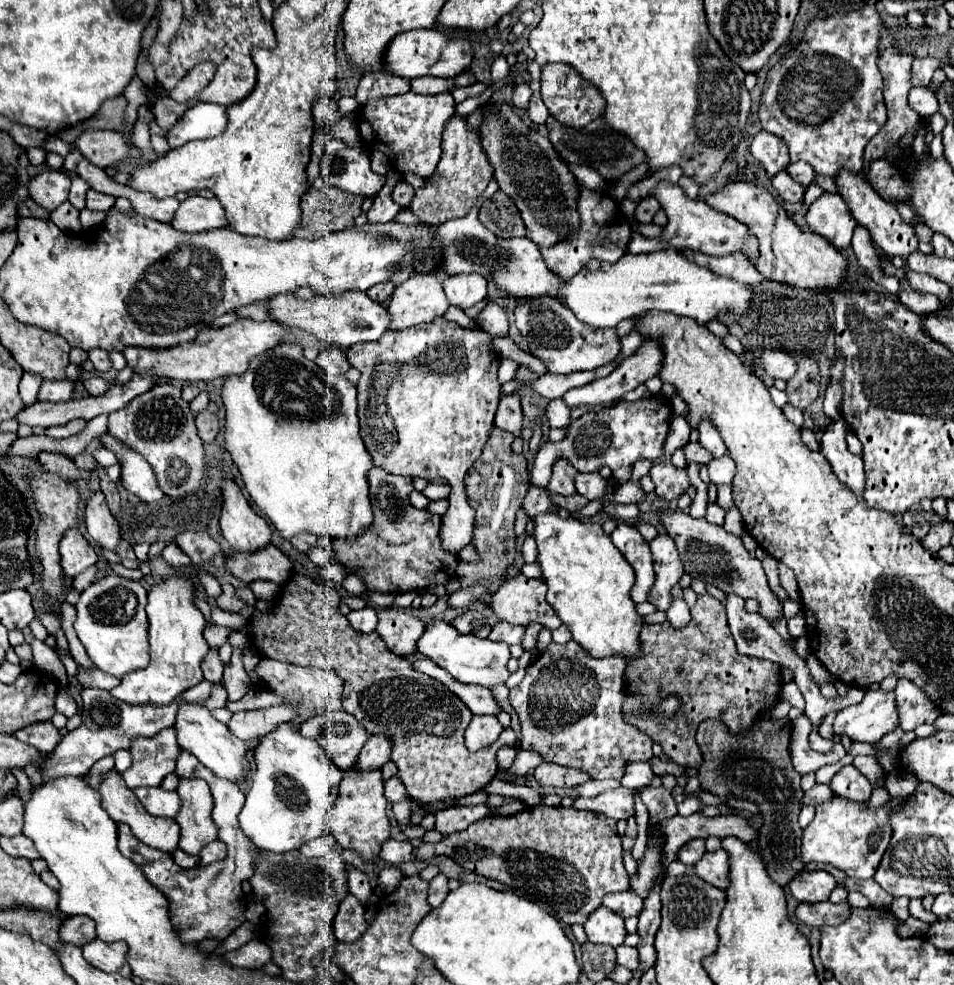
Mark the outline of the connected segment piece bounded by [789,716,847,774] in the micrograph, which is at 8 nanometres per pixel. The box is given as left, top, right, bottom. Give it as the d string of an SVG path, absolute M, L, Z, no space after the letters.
M799 716L795 722L793 722L793 732L791 732L791 760L793 760L793 768L799 772L799 774L807 774L807 772L815 772L819 770L821 766L825 764L833 764L833 762L839 762L847 752L843 748L843 744L835 744L831 748L831 752L827 754L821 754L821 752L815 752L811 746L809 746L809 734L811 734L811 728L813 724L809 722L809 718L805 716Z

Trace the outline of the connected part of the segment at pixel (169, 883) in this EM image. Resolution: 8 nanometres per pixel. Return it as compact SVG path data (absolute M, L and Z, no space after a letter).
M183 750L177 758L177 770L175 774L179 778L201 778L209 784L215 808L213 808L213 820L219 828L219 840L227 844L227 858L209 866L195 866L191 870L185 870L175 864L173 856L169 852L161 852L153 846L145 846L141 840L137 840L129 826L119 824L119 850L123 856L133 860L145 874L145 878L159 888L165 898L171 904L171 922L175 930L179 932L179 938L183 944L197 944L201 940L213 938L213 940L225 940L235 928L239 928L245 922L245 894L241 890L241 882L249 880L253 876L253 866L259 858L257 846L245 838L245 832L241 830L237 816L241 812L241 806L245 802L245 794L237 784L225 782L223 778L217 778L211 774L211 770L205 770L193 754Z

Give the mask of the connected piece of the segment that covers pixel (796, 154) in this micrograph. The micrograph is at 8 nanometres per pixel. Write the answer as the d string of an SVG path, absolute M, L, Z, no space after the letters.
M865 6L853 12L815 16L807 24L803 40L793 50L783 54L779 64L769 70L765 92L761 96L761 106L759 106L759 122L765 132L771 132L785 140L791 162L803 160L811 164L816 173L831 176L831 178L835 178L839 170L849 170L849 172L861 170L863 150L867 142L885 126L885 118L887 118L885 98L883 98L883 78L877 66L881 32L885 30L889 30L889 34L895 36L895 42L901 52L913 56L911 44L915 44L915 38L913 38L911 26L903 24L903 26L891 28L883 22L875 6Z

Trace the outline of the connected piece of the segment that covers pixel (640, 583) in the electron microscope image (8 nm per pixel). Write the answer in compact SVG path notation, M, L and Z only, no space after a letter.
M625 522L617 524L615 532L611 534L611 540L635 570L637 580L631 590L633 602L637 602L637 604L647 602L649 590L653 588L653 582L655 582L649 544L643 540L643 536L639 534L639 530L633 524L625 524Z

